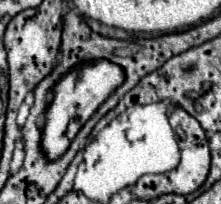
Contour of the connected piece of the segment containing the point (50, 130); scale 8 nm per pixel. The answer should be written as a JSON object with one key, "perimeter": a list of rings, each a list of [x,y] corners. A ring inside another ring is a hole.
{"perimeter":[[[96,60],[90,64],[82,64],[78,68],[74,68],[68,76],[64,76],[54,92],[52,104],[46,112],[46,126],[44,126],[44,134],[42,134],[42,150],[50,160],[60,158],[70,142],[74,140],[74,136],[78,134],[78,130],[86,124],[86,120],[98,110],[98,106],[124,82],[124,74],[122,68],[108,62],[108,60]]]}

